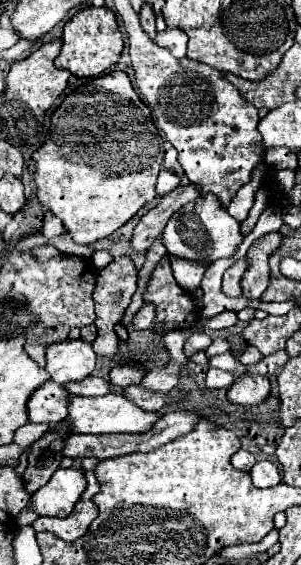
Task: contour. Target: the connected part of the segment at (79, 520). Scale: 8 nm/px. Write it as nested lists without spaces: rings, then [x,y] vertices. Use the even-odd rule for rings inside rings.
[[[79,500],[75,510],[71,512],[71,516],[67,516],[67,518],[41,516],[33,522],[33,528],[35,528],[35,532],[53,532],[61,540],[71,542],[71,540],[81,538],[97,516],[99,516],[99,510],[93,504],[93,500]]]

